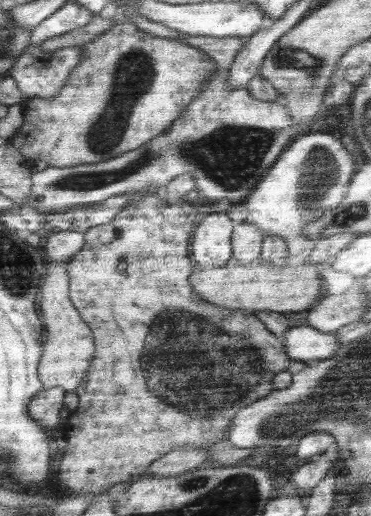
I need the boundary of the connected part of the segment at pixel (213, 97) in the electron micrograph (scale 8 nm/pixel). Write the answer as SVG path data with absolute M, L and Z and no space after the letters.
M218 72L209 87L200 92L179 114L178 119L164 132L150 142L141 145L121 156L95 164L80 164L70 167L48 166L33 175L30 189L30 205L38 212L64 213L68 209L98 204L110 200L110 197L128 193L132 199L150 196L156 189L169 185L177 177L186 173L194 177L196 191L203 195L201 201L224 201L228 205L237 205L246 200L265 177L269 169L277 163L278 157L292 142L290 125L294 124L288 107L279 101L262 101L255 98L248 86L232 90L226 84L228 72Z

